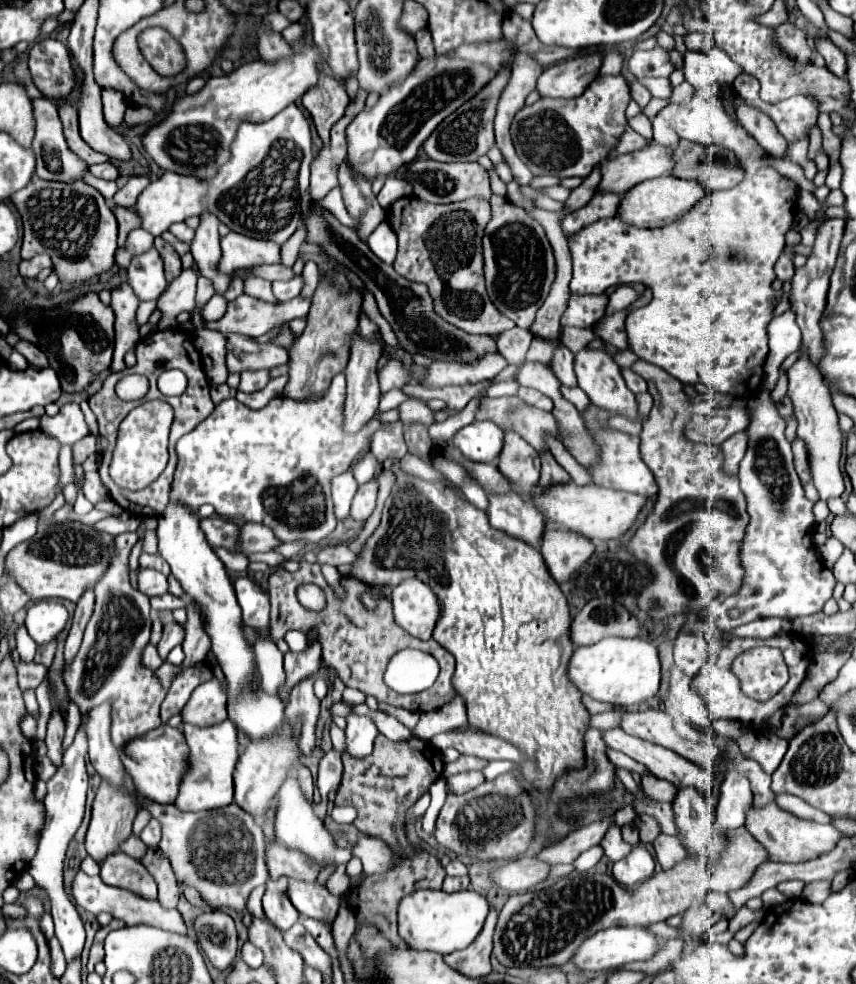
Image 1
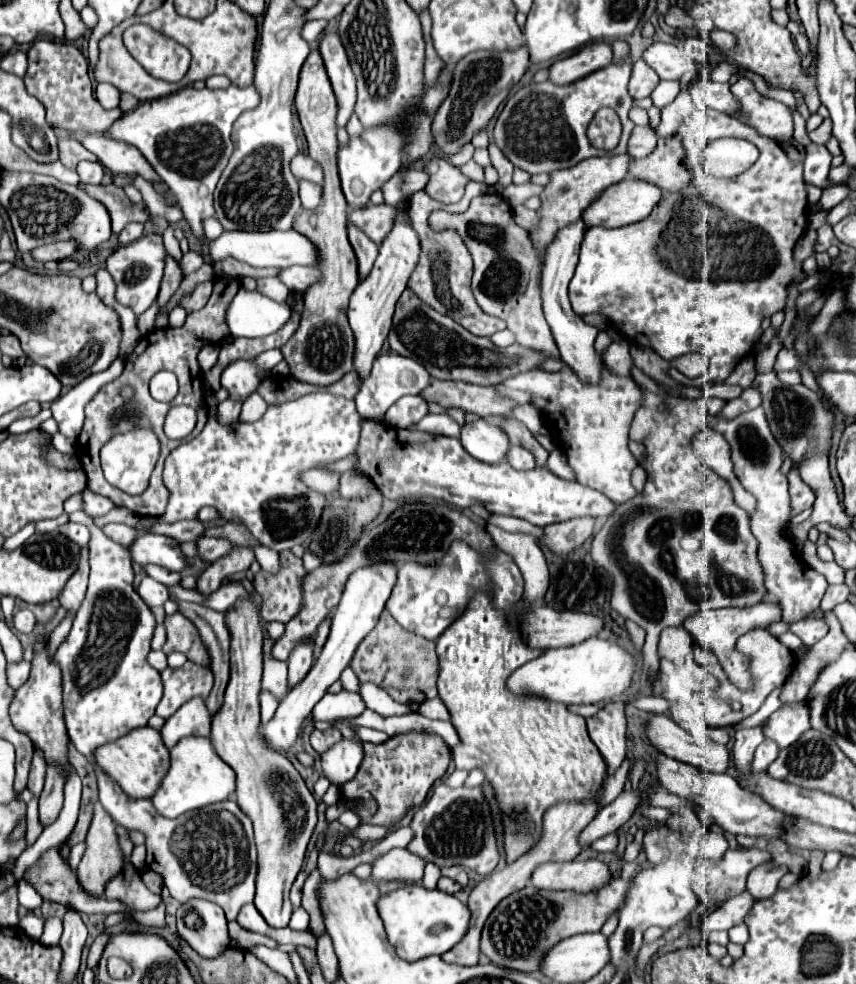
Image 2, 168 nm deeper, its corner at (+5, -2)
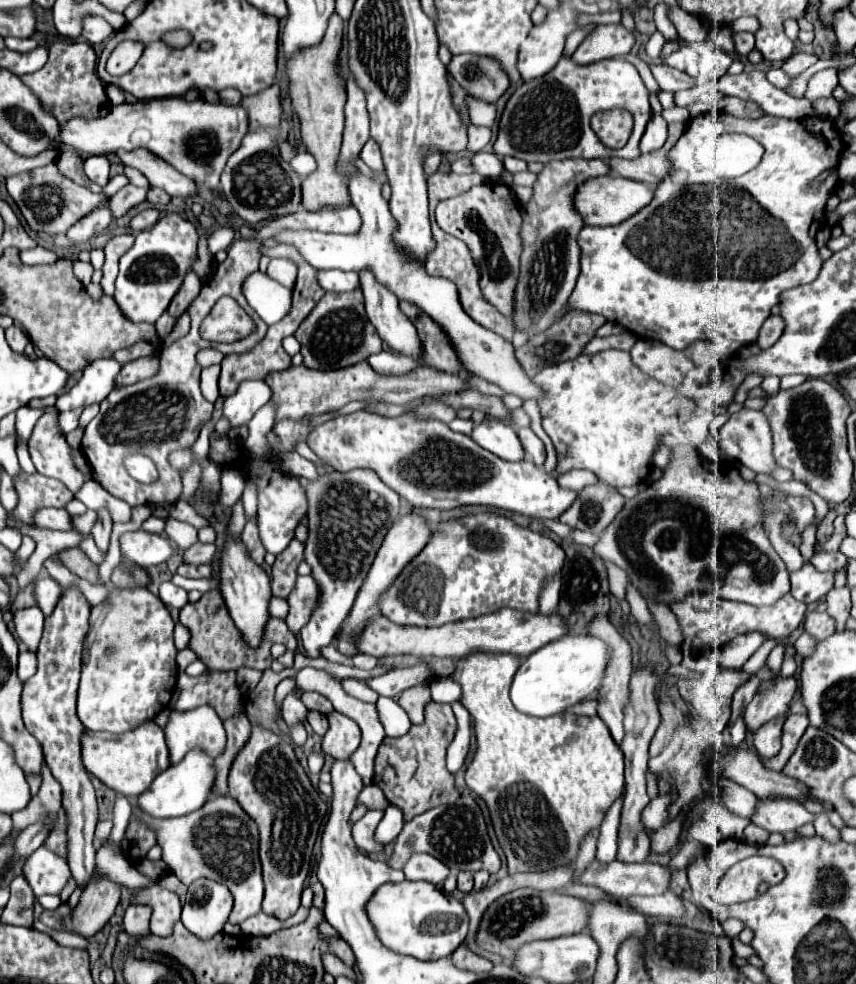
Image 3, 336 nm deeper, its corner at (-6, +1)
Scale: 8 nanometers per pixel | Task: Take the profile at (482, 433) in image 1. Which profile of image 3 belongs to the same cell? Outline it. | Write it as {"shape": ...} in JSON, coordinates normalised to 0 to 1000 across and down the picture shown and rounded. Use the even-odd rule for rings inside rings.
{"shape":[[[568,426],[561,432],[554,432],[554,438],[549,444],[561,454],[582,462],[584,466],[591,466],[591,468],[612,466],[612,454],[607,452],[603,438],[582,426]]]}

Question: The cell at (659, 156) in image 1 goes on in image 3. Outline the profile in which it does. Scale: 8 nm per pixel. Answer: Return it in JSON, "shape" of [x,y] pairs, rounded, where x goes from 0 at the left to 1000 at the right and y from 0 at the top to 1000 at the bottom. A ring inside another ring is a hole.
{"shape":[[[703,162],[643,164],[629,176],[624,198],[610,216],[607,243],[612,253],[607,259],[607,282],[603,290],[603,318],[598,318],[600,336],[614,336],[617,342],[633,338],[664,308],[678,277],[678,253],[673,241],[682,231],[680,221],[668,208],[668,200],[680,184],[710,176],[713,170]]]}

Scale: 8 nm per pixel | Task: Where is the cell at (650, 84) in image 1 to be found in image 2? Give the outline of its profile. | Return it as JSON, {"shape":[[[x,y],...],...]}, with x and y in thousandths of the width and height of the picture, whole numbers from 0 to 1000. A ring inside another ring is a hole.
{"shape":[[[772,81],[768,85],[768,89],[763,91],[763,96],[761,96],[763,108],[775,110],[775,108],[784,106],[789,102],[789,98],[793,96],[793,91],[796,91],[796,85],[793,83],[777,83],[777,81]]]}

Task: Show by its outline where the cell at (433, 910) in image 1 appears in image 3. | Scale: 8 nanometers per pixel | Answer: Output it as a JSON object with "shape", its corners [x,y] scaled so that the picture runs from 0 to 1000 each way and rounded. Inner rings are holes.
{"shape":[[[495,895],[449,897],[430,916],[430,934],[444,956],[467,971],[481,971],[491,977],[526,973],[547,948],[547,930],[537,916],[514,901]]]}

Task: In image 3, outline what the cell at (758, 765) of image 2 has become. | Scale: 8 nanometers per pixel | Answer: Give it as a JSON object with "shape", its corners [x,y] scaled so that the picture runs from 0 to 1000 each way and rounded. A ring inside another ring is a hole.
{"shape":[[[918,727],[907,729],[907,733],[897,733],[897,737],[881,743],[881,759],[890,771],[900,771],[911,763],[911,749]]]}

